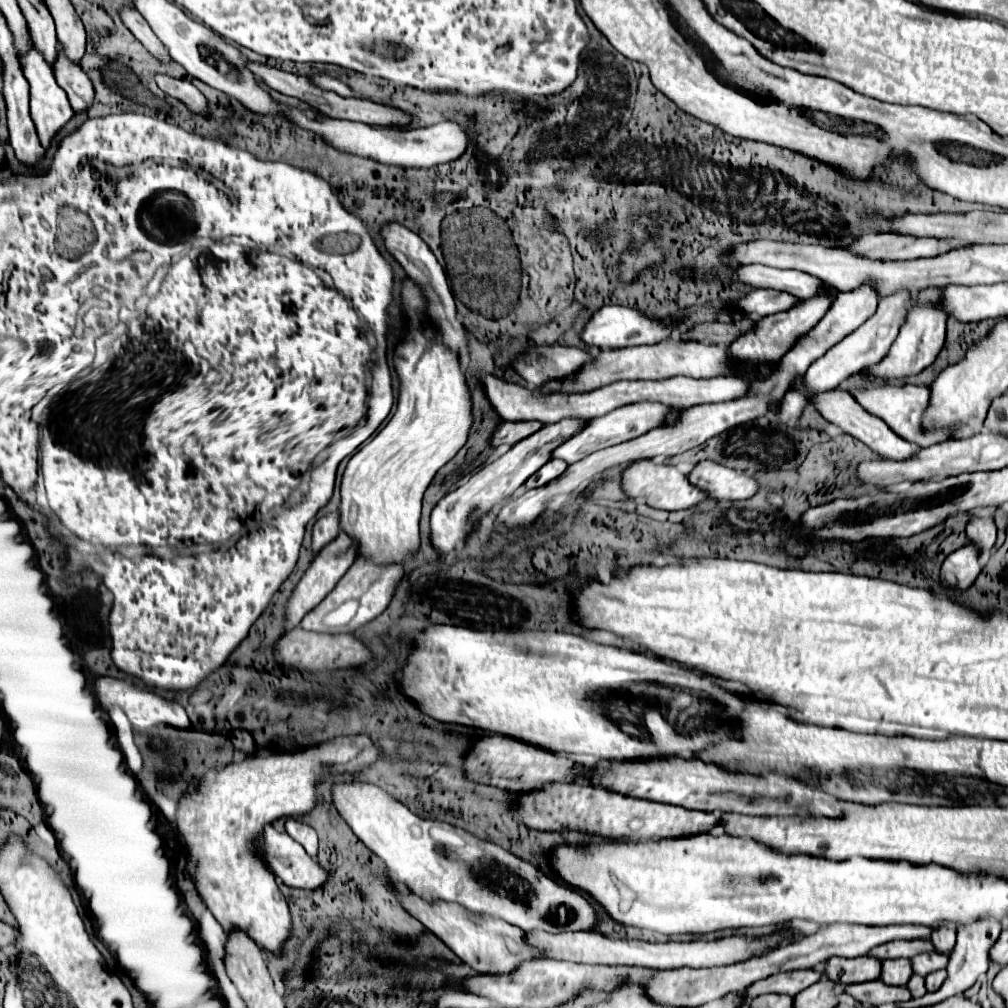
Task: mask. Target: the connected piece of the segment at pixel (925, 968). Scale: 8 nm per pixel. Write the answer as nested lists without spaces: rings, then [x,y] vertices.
[[[922,952],[922,954],[914,956],[914,958],[910,958],[910,962],[912,962],[914,974],[926,976],[926,974],[930,974],[934,970],[944,968],[948,964],[948,958],[942,958],[942,954],[938,954],[938,952]]]

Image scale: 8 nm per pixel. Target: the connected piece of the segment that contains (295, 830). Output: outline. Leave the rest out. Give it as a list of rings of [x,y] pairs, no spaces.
[[[288,818],[288,820],[286,820],[286,832],[288,832],[296,842],[300,842],[300,844],[304,846],[304,850],[308,852],[308,856],[310,856],[312,860],[316,860],[316,854],[318,854],[318,834],[316,834],[310,826],[302,824],[300,820]]]

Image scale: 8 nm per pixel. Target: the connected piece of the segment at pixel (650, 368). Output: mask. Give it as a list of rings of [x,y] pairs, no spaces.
[[[672,332],[668,340],[662,340],[652,346],[634,346],[622,350],[608,350],[600,352],[598,366],[594,370],[586,370],[582,374],[582,382],[578,386],[550,386],[550,392],[564,390],[564,392],[590,392],[600,386],[618,380],[658,380],[658,378],[672,378],[672,376],[690,376],[690,378],[712,378],[712,376],[726,376],[726,348],[724,344],[704,344],[696,340],[682,340],[678,332]]]

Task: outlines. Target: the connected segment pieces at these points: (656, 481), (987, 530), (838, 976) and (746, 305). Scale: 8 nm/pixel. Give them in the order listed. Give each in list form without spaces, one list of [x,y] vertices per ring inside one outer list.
[[[638,460],[624,472],[624,492],[630,498],[646,498],[646,504],[660,510],[688,510],[708,500],[708,492],[694,486],[686,474],[682,474],[676,466],[656,464],[656,460]]]
[[[970,516],[966,524],[966,534],[972,542],[978,542],[978,548],[986,554],[994,542],[996,542],[996,524],[994,518],[982,518],[982,516]]]
[[[870,956],[858,958],[830,958],[824,962],[824,974],[832,982],[840,984],[856,984],[856,982],[870,982],[878,980],[880,976],[880,962]]]
[[[752,290],[744,300],[738,300],[738,306],[742,306],[742,310],[746,310],[746,314],[750,316],[766,316],[766,314],[778,314],[784,310],[794,308],[796,304],[800,304],[800,298],[786,294],[786,292],[778,292],[778,290]]]

